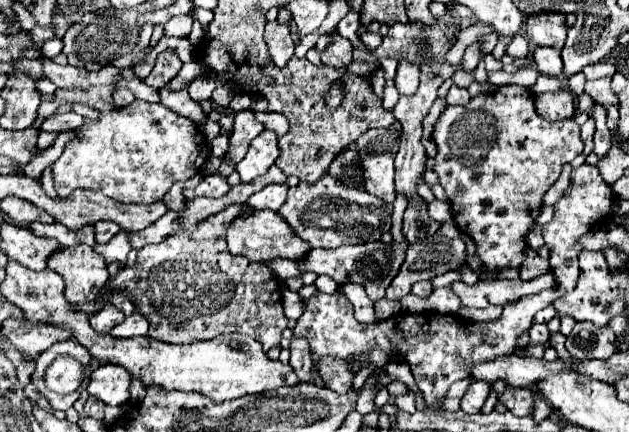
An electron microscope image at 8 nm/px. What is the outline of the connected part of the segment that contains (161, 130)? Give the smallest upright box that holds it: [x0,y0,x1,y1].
[52,100,210,204]

